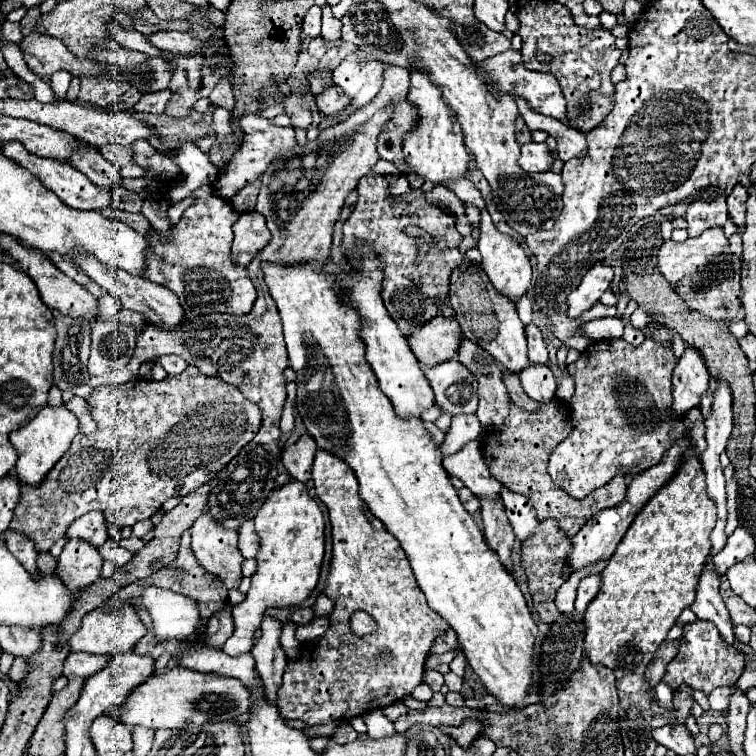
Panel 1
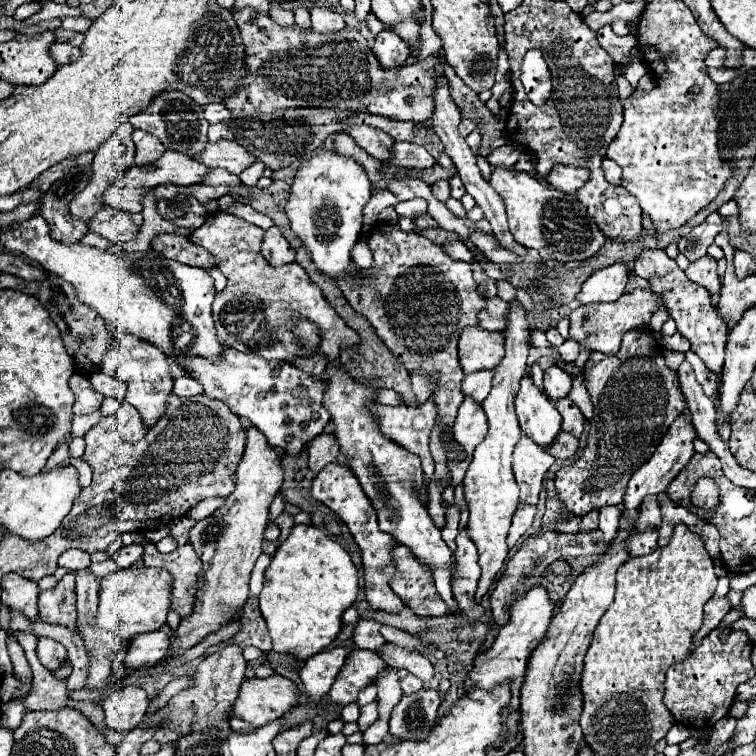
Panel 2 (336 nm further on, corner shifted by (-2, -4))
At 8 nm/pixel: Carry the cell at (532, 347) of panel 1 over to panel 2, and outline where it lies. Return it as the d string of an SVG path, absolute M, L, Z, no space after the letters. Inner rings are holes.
M550 366L544 372L544 392L546 396L556 402L560 398L566 398L572 390L572 378L558 366Z

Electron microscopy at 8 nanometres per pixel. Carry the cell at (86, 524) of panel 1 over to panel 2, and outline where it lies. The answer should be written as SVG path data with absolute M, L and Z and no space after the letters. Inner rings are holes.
M66 550L60 560L58 560L58 566L66 568L68 572L74 572L74 570L80 570L80 568L88 568L90 566L90 554L88 552L82 552L82 550Z

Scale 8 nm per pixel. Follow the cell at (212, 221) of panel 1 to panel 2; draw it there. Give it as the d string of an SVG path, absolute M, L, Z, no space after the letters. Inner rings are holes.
M226 212L208 216L202 228L196 228L190 236L192 244L210 250L218 258L218 262L222 264L220 272L228 278L226 290L216 294L214 300L214 320L222 344L236 348L238 352L260 352L266 360L292 362L302 354L300 338L294 334L292 326L292 320L300 318L306 318L318 328L320 344L314 354L336 360L340 358L342 348L360 344L358 334L354 334L332 310L320 288L308 278L306 270L300 264L293 262L288 266L274 268L262 258L262 238L262 228Z

